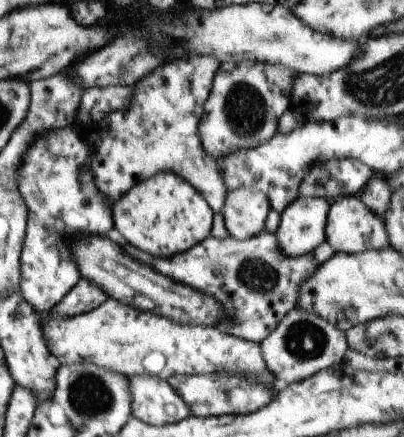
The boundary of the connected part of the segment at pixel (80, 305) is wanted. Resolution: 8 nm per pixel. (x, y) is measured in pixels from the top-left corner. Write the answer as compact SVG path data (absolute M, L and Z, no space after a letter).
M82 277L69 291L69 295L48 314L55 317L70 317L91 312L93 309L98 308L109 297L100 288L96 288L96 286L90 280Z

